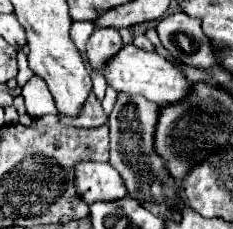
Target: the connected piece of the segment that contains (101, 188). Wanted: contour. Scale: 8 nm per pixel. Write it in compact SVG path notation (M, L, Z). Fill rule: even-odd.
M78 162L74 166L74 188L84 202L110 202L126 196L126 186L108 162Z

